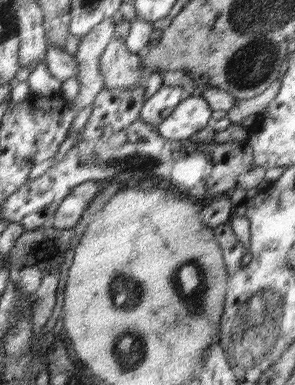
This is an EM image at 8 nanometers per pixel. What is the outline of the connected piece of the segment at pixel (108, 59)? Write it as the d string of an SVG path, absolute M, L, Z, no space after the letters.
M114 37L99 60L99 71L104 79L104 88L135 87L139 85L143 72L139 53L127 50L123 38Z

